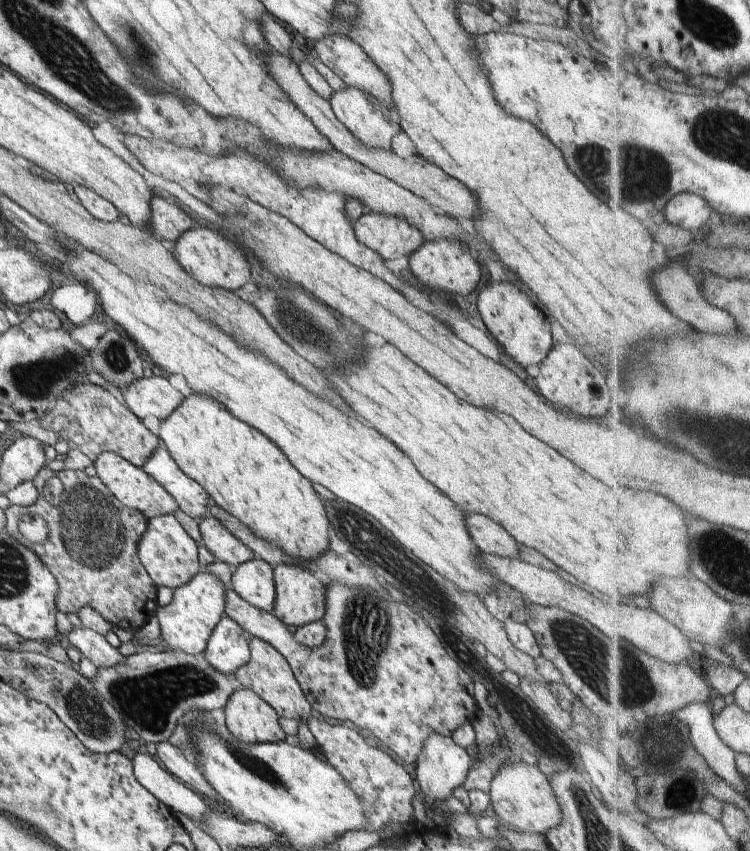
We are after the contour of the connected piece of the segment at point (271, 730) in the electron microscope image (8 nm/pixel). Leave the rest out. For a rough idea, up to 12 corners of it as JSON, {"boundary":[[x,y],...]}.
{"boundary":[[239,687],[224,708],[244,744],[286,741],[278,716]]}

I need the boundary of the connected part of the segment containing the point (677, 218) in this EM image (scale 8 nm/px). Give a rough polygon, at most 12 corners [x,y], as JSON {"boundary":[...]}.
{"boundary":[[686,192],[668,204],[667,221],[697,232],[711,222],[711,202]]}

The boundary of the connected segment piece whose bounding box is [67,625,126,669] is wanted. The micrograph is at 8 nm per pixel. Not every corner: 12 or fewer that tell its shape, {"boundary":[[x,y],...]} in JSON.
{"boundary":[[84,625],[73,626],[70,644],[98,669],[126,658]]}

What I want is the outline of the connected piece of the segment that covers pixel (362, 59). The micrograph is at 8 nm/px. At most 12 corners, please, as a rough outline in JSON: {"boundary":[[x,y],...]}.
{"boundary":[[342,34],[316,40],[320,61],[393,115],[388,78]]}

